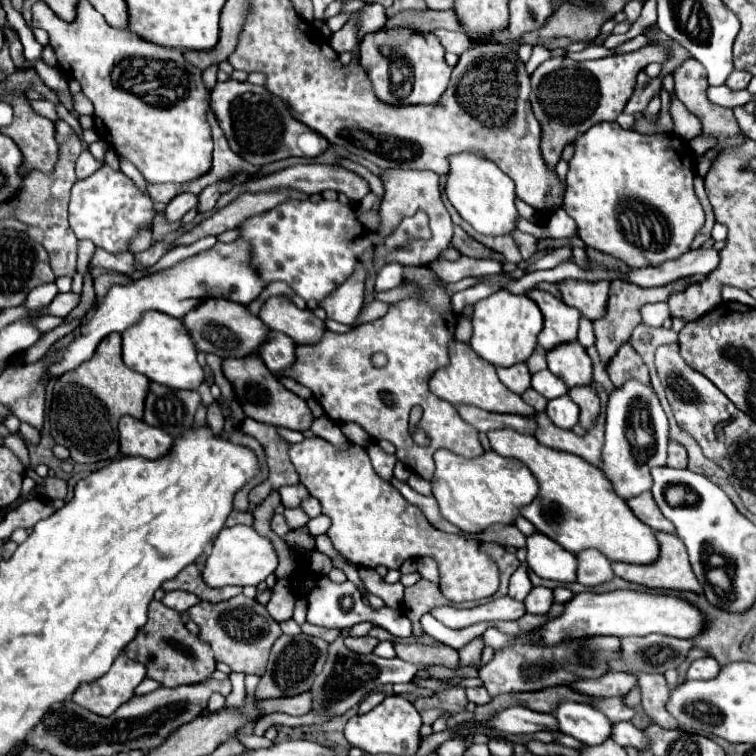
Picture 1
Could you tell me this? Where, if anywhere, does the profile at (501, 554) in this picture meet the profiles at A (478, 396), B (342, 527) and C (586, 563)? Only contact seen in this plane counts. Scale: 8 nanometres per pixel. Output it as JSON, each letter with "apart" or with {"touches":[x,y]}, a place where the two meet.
{"A":"apart","B":{"touches":[497,566]},"C":"apart"}

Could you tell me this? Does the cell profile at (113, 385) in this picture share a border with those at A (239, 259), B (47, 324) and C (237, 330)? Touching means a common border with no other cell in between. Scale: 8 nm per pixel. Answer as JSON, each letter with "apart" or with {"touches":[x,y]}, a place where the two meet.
{"A":{"touches":[91,357]},"B":"apart","C":"apart"}

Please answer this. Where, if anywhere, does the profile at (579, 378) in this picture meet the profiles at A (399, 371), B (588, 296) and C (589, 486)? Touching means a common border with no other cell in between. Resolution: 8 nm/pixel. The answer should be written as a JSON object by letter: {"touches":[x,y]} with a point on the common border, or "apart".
{"A":"apart","B":"apart","C":"apart"}

